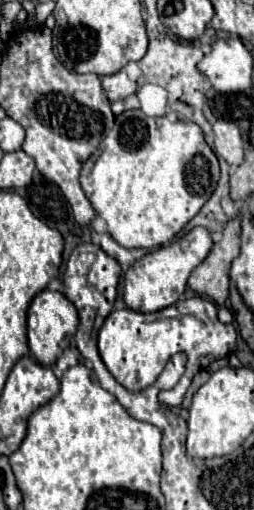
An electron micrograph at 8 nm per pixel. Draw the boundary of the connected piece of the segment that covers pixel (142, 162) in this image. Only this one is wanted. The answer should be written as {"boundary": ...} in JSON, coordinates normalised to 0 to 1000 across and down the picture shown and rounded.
{"boundary":[[[500,216],[453,231],[453,247],[406,278],[406,298],[319,365],[374,416],[421,435],[429,459],[492,486],[610,486],[697,463],[791,412],[862,353],[862,318],[815,286],[799,259],[752,239],[587,231],[555,216]]]}

